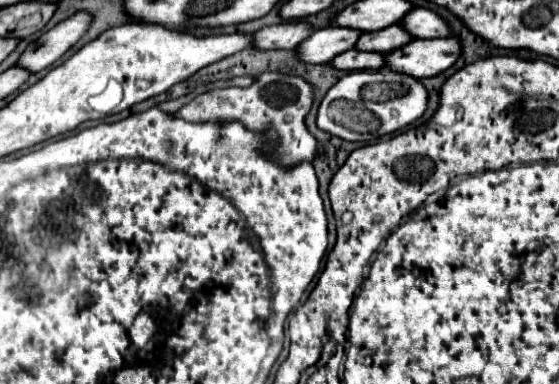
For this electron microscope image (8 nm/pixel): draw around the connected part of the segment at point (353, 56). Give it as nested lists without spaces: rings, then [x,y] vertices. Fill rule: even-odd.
[[[349,50],[341,58],[333,58],[331,64],[339,70],[381,70],[385,68],[385,54]]]

